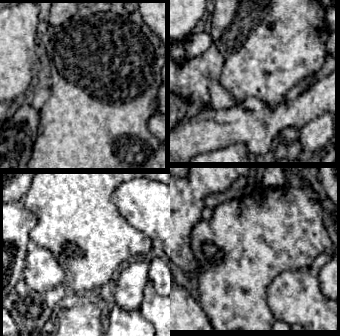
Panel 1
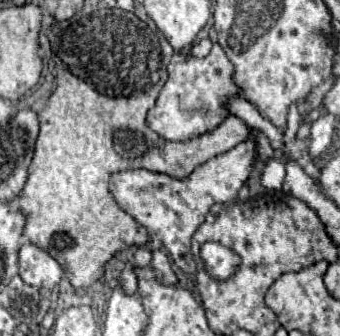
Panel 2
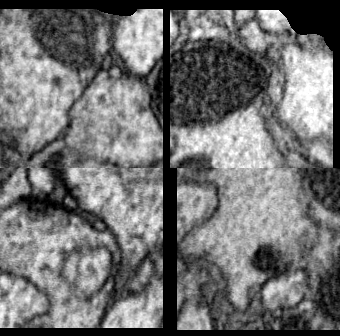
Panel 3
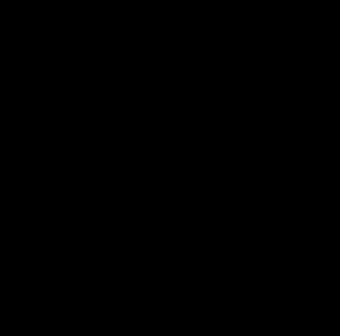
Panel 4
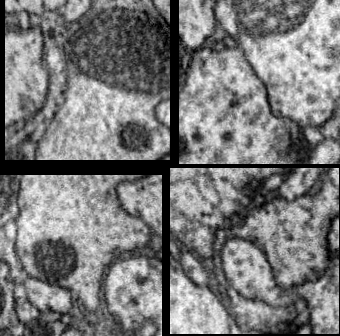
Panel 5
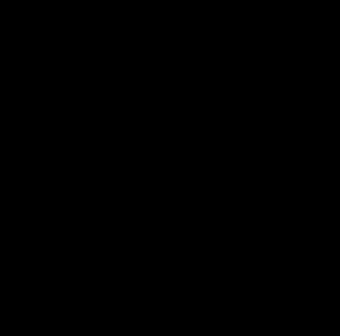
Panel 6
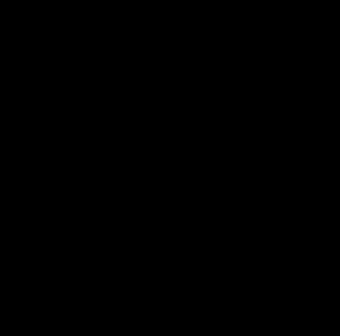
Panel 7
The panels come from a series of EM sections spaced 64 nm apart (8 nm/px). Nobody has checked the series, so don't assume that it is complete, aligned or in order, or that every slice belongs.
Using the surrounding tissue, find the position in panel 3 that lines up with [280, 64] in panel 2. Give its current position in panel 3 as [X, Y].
[38, 87]

